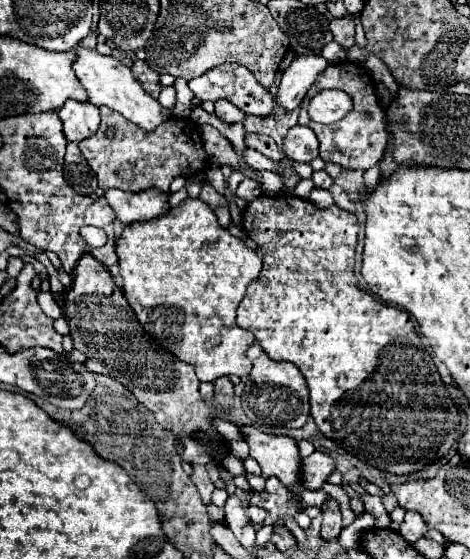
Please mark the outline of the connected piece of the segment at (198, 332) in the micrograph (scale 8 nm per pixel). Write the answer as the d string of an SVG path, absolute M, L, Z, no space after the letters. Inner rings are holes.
M187 198L159 218L127 224L115 250L119 256L123 294L145 332L159 346L191 364L201 382L213 382L219 376L249 376L251 362L245 358L245 352L255 342L255 336L237 326L235 310L243 300L247 286L259 276L263 262L255 250L245 246L243 240L231 236L219 226L215 214L203 200Z

